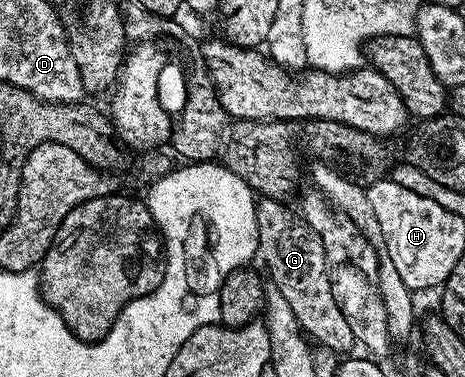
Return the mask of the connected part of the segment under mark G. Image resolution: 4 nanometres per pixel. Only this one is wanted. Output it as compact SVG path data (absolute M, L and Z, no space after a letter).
M268 198L255 204L259 258L263 259L268 269L271 284L291 306L303 334L339 355L347 354L355 347L356 340L332 297L327 242L321 232L311 229L306 220L296 215L291 217L284 206L281 200Z

